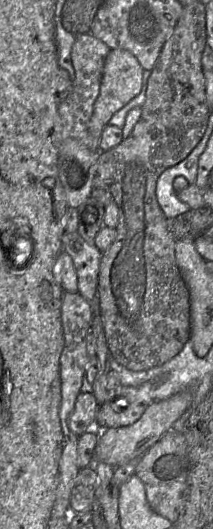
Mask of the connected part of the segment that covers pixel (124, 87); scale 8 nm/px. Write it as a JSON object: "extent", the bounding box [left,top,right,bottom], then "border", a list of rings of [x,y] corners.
{"extent":[88,49,144,152],"border":[[[111,49],[108,53],[104,63],[99,96],[96,99],[93,114],[89,121],[88,147],[91,150],[102,152],[99,150],[99,142],[104,127],[109,124],[111,117],[117,111],[140,93],[143,71],[144,69],[137,58],[128,50]]]}

